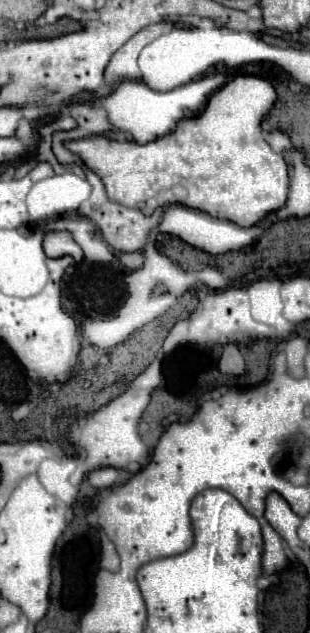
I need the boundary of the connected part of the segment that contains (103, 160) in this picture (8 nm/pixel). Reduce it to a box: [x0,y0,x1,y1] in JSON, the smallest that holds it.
[65,76,287,226]

